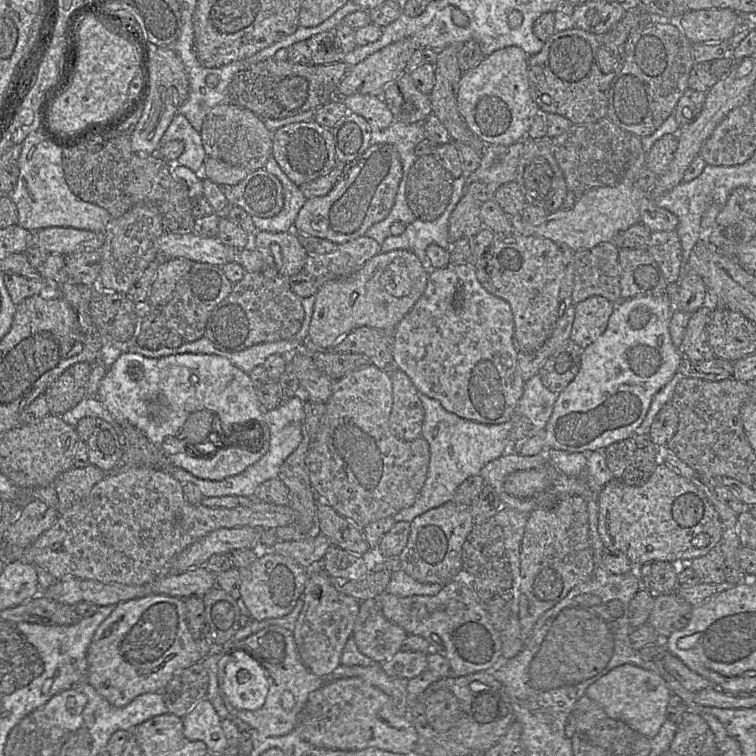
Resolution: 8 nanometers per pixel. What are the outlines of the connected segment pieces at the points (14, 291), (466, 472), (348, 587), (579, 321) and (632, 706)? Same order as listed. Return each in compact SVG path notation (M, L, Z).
M4 274L3 278L15 305L36 295L60 295L59 285L49 284L44 279L28 279L16 274Z
M534 375L524 384L524 392L520 398L512 418L502 424L485 424L459 417L447 411L438 400L420 393L424 407L424 423L421 436L430 447L430 462L425 483L415 502L393 516L396 522L411 523L417 516L437 508L454 496L459 485L468 477L480 474L481 469L506 452L516 452L523 442L535 431L542 431L554 408L558 394L547 389L540 376Z
M383 569L377 572L369 572L356 580L330 577L330 581L337 591L363 602L376 598L386 591L391 576L390 570Z
M592 296L575 304L575 317L570 340L584 349L600 337L607 328L615 305L602 296Z
M633 664L613 668L591 684L585 694L598 703L610 718L624 722L649 739L658 734L666 720L667 706L672 696L665 680L659 674Z

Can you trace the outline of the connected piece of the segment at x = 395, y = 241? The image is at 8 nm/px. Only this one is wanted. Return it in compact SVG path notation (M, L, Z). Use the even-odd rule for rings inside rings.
M466 175L454 179L453 192L446 210L434 221L415 219L399 236L389 235L381 244L381 252L408 250L413 252L423 264L427 264L426 249L430 244L450 250L448 234L449 219L459 200L464 195Z

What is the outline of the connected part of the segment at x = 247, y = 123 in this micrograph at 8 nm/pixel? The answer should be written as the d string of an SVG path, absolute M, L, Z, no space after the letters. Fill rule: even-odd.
M231 103L218 104L212 108L204 119L200 134L207 157L216 158L232 166L243 167L250 172L264 168L272 156L272 132L266 129L253 112Z

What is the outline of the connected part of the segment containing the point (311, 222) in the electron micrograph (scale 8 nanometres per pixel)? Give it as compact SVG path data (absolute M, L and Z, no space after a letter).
M371 144L353 161L342 165L342 174L325 196L307 199L294 222L293 231L329 240L336 245L361 237L374 224L385 219L394 203L402 179L403 166L397 149L391 144Z

